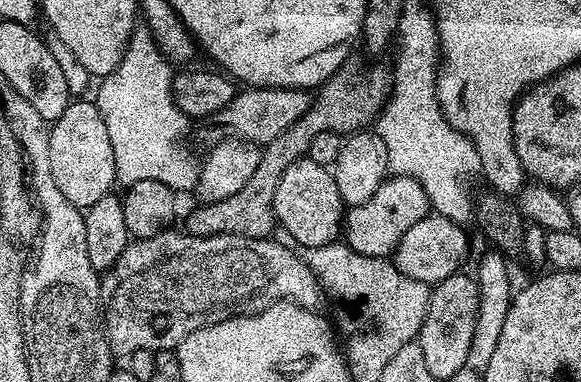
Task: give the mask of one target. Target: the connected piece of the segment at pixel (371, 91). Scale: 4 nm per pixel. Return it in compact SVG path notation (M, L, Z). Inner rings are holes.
M340 67L319 90L313 95L313 104L287 129L287 133L279 133L275 141L261 147L259 165L255 174L235 193L224 201L201 203L186 217L184 230L199 237L215 237L216 235L238 235L252 239L267 239L274 234L278 226L273 202L275 189L279 185L279 177L287 173L287 165L306 158L311 139L317 133L333 131L342 137L352 135L354 131L368 128L378 118L389 100L391 71L386 67Z

